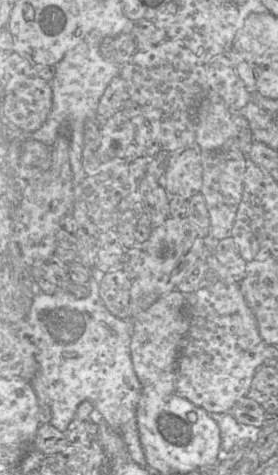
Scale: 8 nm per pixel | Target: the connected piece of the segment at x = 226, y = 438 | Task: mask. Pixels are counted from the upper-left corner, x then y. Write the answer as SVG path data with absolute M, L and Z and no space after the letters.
M208 413L217 423L221 436L221 453L229 452L239 441L249 439L255 444L259 428L240 424L229 413Z

